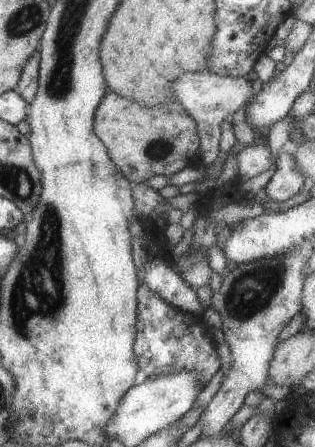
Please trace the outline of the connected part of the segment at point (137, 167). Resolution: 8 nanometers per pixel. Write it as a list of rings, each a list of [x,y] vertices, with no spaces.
[[[110,92],[98,104],[93,128],[120,174],[130,182],[142,183],[160,175],[170,177],[198,164],[201,144],[198,124],[179,103],[140,106]]]

